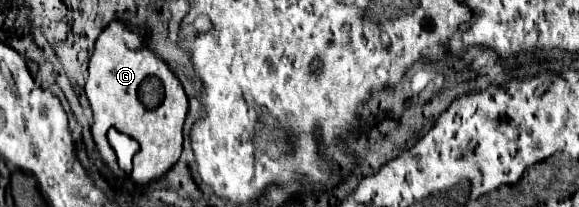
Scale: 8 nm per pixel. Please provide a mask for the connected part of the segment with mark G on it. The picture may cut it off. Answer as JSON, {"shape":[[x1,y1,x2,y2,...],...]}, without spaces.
{"shape":[[122,19,110,21,96,39,88,73,86,95,94,113,92,135,102,159,114,159,108,131,116,127,140,143,140,153,132,159,132,179,138,183,160,179,182,153,182,127,188,113,188,99,178,77,166,61,148,49,144,35,130,29]]}

